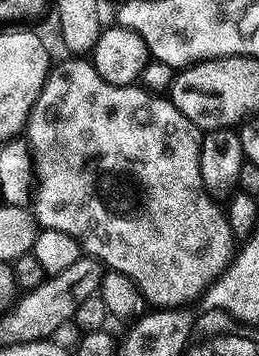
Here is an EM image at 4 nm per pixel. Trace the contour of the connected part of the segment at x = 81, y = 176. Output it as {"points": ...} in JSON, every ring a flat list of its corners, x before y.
{"points":[[66,59,51,68,46,76,44,87,32,107,24,130,25,140,34,156,36,188,32,202,32,212,41,228,64,231,64,235,77,237,82,243,83,254,90,254,105,265,107,270,122,272,134,281,139,291,151,306,158,309,181,309,189,307,210,288,211,283,229,267,236,252,236,238,229,229,223,206,207,193,204,179,200,179,200,147,202,133,197,125,179,111,165,96,152,93,148,89,133,85,113,85,94,70,93,64,86,59]]}

